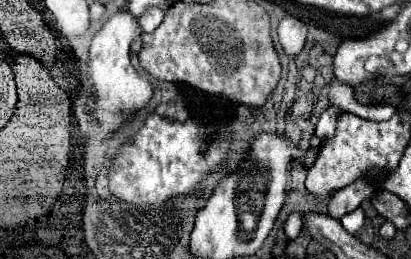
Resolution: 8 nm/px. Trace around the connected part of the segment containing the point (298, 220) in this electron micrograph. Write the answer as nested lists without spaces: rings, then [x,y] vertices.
[[[290,213],[286,223],[284,223],[284,233],[288,239],[296,239],[298,233],[302,231],[304,227],[304,215],[302,213]]]

